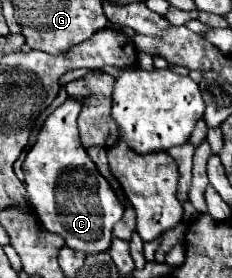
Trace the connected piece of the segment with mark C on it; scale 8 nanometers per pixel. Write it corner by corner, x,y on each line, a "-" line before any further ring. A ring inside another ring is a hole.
67,98
53,114
47,116
35,144
23,160
23,172
31,206
35,208
41,224
49,232
63,236
69,248
95,254
111,246
111,230
113,224
123,216
123,204
115,196
109,182
99,174
79,140
79,112
79,100

